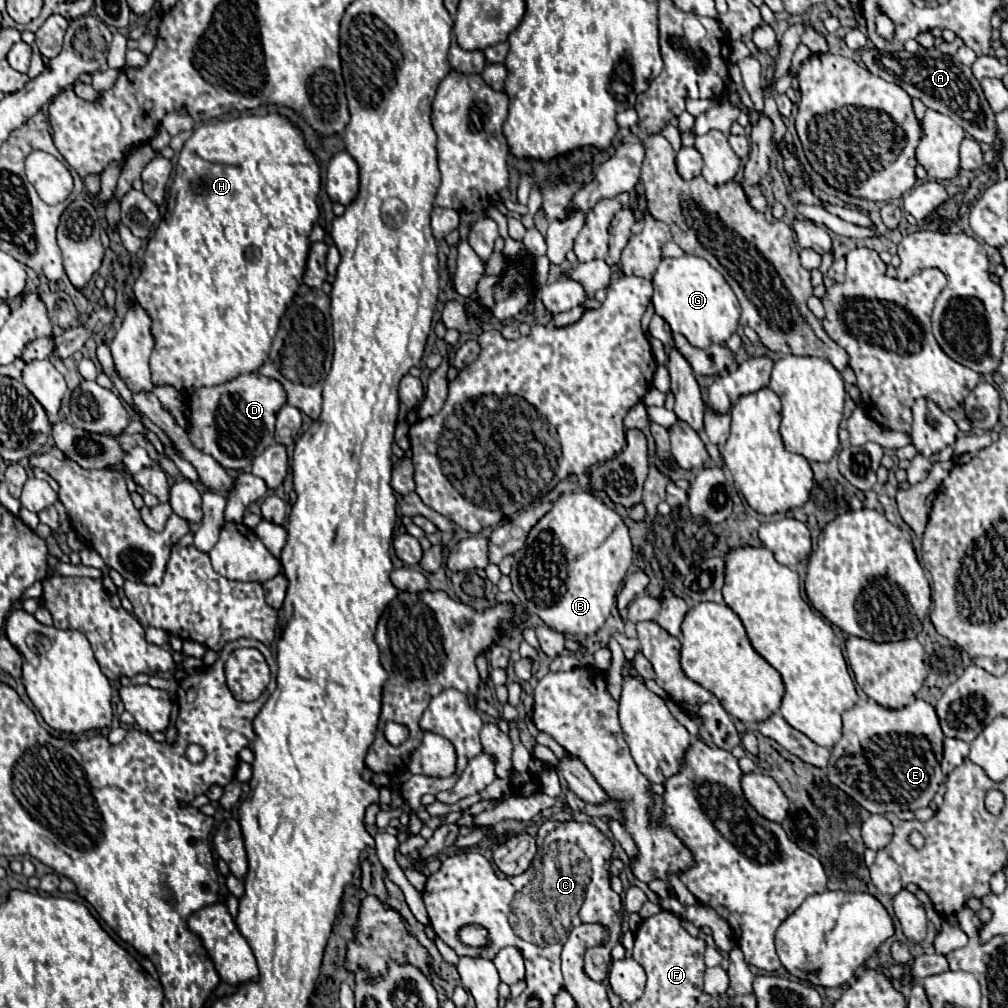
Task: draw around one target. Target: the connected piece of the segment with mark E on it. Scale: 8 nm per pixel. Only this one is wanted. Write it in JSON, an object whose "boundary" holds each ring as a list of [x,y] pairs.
{"boundary":[[[870,699],[862,707],[848,709],[842,719],[842,739],[834,745],[828,763],[830,783],[870,813],[926,807],[944,779],[940,763],[932,753],[932,739],[944,739],[934,707],[924,699],[916,699],[902,709],[888,709]]]}

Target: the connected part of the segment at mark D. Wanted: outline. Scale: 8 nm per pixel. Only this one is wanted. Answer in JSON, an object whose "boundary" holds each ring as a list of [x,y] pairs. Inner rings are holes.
{"boundary":[[[260,373],[238,375],[224,385],[194,389],[188,393],[188,437],[198,451],[214,457],[224,469],[244,471],[258,453],[274,443],[276,413],[284,403],[284,387],[276,379]]]}

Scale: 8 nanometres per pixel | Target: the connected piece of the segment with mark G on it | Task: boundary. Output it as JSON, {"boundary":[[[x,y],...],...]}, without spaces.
{"boundary":[[[682,255],[678,259],[664,257],[652,279],[654,309],[670,325],[682,333],[694,347],[706,349],[714,343],[724,343],[738,327],[740,303],[726,279],[702,257]]]}

